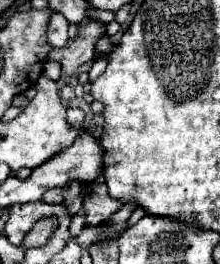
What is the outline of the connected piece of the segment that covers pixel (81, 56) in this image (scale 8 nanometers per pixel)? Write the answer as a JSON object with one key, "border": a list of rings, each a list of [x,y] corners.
{"border":[[[89,20],[85,26],[81,26],[79,38],[75,38],[65,48],[53,48],[49,52],[49,60],[59,62],[65,76],[77,74],[79,66],[87,64],[93,58],[93,48],[95,48],[95,42],[101,36],[101,28],[103,28],[103,22]]]}

